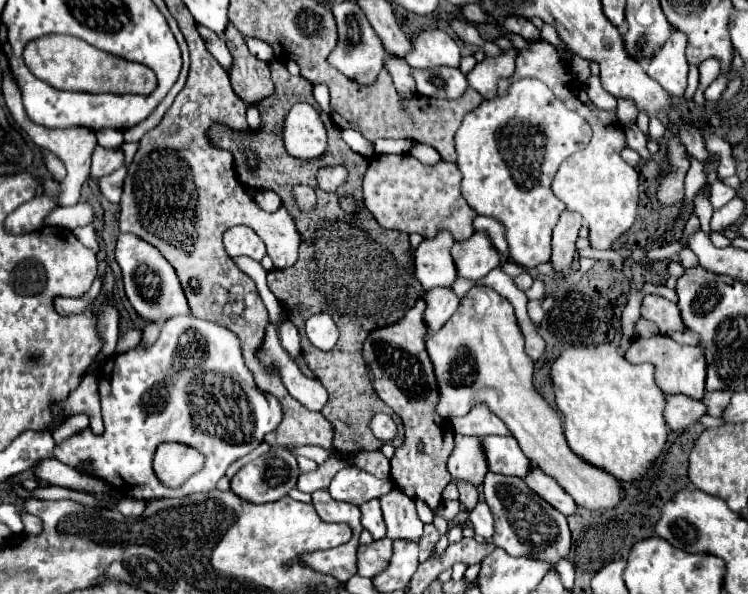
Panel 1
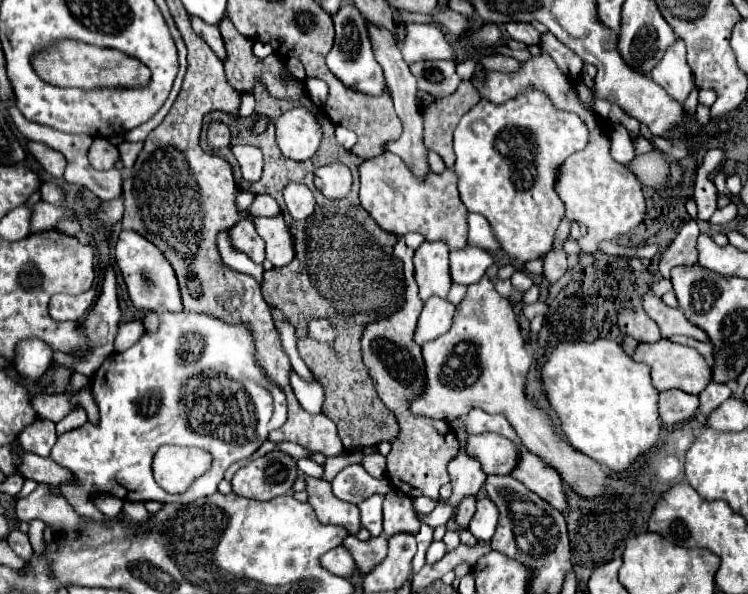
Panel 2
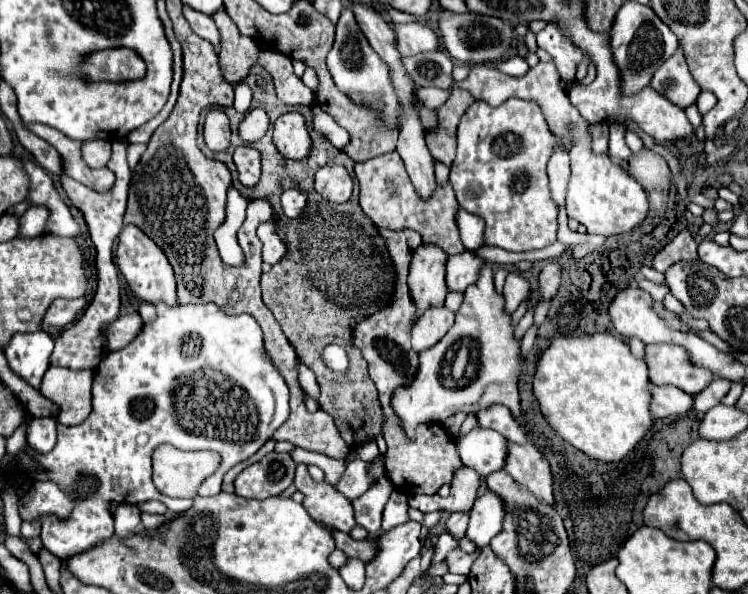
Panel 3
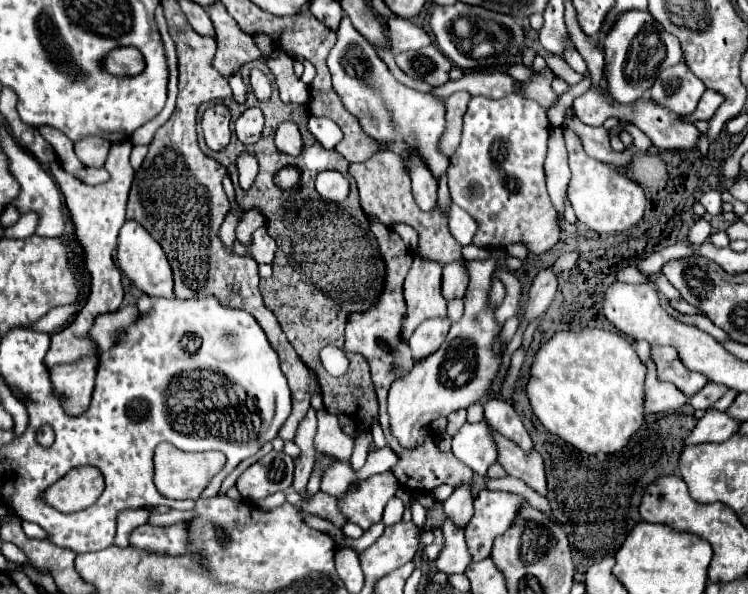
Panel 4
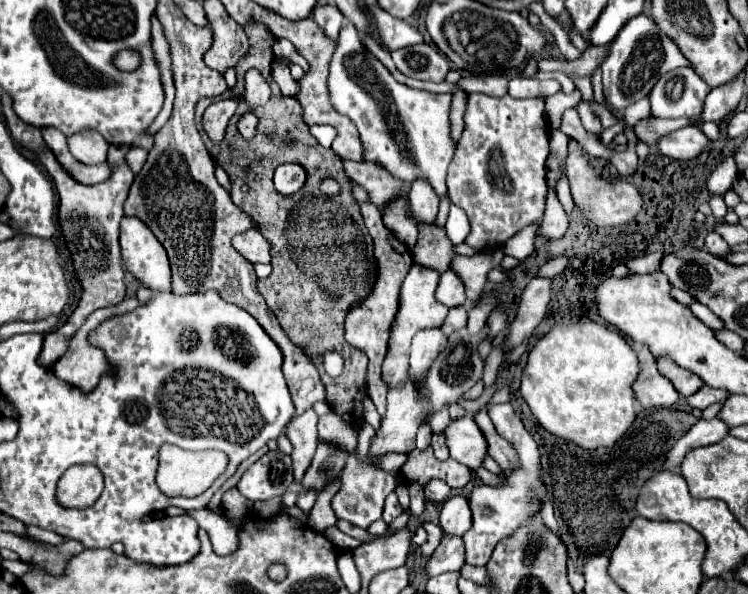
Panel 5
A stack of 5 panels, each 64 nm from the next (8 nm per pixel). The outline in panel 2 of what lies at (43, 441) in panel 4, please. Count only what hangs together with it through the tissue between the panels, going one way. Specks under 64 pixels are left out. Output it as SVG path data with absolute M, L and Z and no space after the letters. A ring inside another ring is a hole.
M38 418L32 426L26 426L18 434L18 450L12 450L12 464L18 468L22 464L22 454L32 452L38 456L48 456L54 442L56 442L56 432L54 432L54 422Z

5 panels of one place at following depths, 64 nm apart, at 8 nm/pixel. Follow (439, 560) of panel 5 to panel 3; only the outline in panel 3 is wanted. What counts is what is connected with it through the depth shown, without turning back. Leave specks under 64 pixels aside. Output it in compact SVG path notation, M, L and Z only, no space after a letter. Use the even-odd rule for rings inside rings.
M456 512L456 514L450 514L448 518L448 532L454 534L456 538L462 538L466 534L466 526L468 526L468 520L470 520L470 514L464 514L464 512ZM458 548L458 550L454 550L454 552L450 552L450 554L446 556L446 562L448 562L448 568L450 568L452 574L468 576L474 558L476 558L476 552L474 552L474 554L466 554L464 550Z

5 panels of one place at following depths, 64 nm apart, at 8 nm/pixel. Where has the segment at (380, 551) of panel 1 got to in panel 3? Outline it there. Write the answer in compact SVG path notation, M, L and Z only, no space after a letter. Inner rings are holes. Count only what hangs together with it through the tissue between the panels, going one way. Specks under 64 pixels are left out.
M334 530L334 540L336 540L336 546L348 558L358 558L364 564L374 560L374 556L378 554L378 538L372 538L372 536L366 538L366 540L354 540L350 534Z

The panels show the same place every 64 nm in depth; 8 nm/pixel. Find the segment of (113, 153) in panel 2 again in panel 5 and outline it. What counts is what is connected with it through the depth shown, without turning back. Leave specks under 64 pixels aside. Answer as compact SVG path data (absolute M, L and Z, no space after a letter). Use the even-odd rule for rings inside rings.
M84 130L68 138L70 152L74 158L82 164L100 164L106 162L106 152L108 152L108 142L102 138L102 134Z

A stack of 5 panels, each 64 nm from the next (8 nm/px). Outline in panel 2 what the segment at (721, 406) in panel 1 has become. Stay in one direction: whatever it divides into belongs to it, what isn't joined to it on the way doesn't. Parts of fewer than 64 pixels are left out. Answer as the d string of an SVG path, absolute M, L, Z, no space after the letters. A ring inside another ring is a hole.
M708 384L706 390L700 394L700 412L702 414L712 414L724 400L732 396L730 386L720 386L720 384Z

